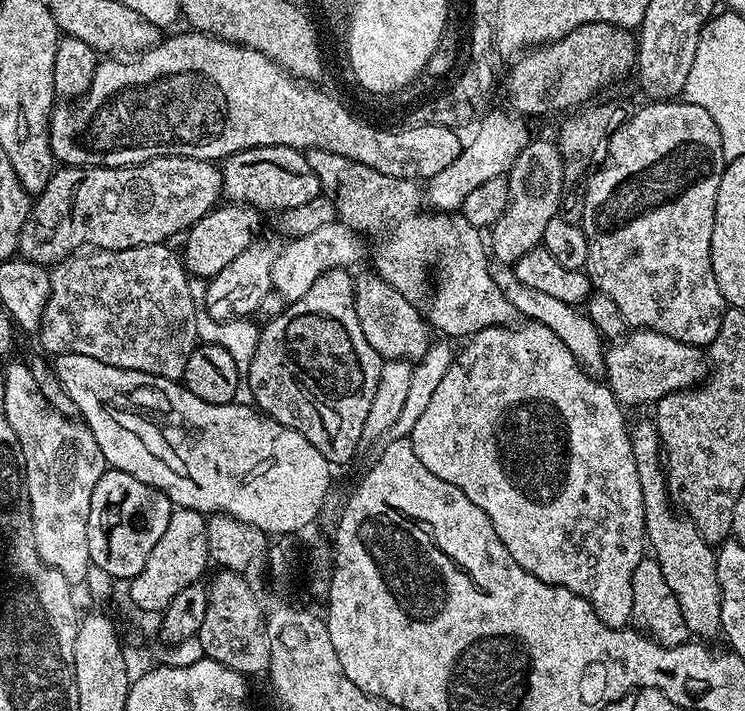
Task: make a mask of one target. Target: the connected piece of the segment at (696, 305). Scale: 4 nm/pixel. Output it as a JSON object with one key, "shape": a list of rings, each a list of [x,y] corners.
{"shape":[[[673,98],[670,100],[657,100],[655,102],[645,103],[645,108],[640,108],[629,115],[626,123],[621,126],[612,135],[610,142],[608,143],[608,158],[588,177],[586,181],[586,189],[588,193],[585,194],[584,200],[589,204],[592,209],[588,212],[588,221],[583,221],[582,227],[585,232],[588,233],[588,263],[586,265],[586,271],[588,273],[588,279],[592,281],[595,291],[606,294],[613,300],[619,308],[622,309],[623,316],[626,317],[626,322],[633,328],[649,328],[654,330],[658,334],[666,334],[670,338],[675,340],[687,340],[690,344],[697,346],[704,346],[711,342],[718,334],[718,330],[722,326],[722,318],[724,317],[725,302],[722,290],[718,290],[718,278],[714,278],[714,266],[712,265],[712,235],[714,234],[714,206],[718,202],[718,186],[722,186],[722,173],[724,173],[724,165],[726,163],[724,159],[724,151],[722,150],[722,134],[718,134],[718,126],[714,126],[714,118],[710,118],[710,113],[707,110],[702,110],[702,106],[694,106],[693,104],[685,102],[680,98]]]}

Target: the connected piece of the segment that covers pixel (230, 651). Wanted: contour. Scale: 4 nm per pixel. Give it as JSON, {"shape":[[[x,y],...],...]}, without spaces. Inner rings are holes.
{"shape":[[[227,570],[217,571],[216,581],[210,584],[210,599],[206,618],[198,633],[200,648],[207,659],[222,662],[230,670],[243,672],[245,677],[253,678],[267,673],[270,666],[270,642],[268,629],[264,627],[265,609],[260,609],[256,592],[244,581],[243,575]]]}

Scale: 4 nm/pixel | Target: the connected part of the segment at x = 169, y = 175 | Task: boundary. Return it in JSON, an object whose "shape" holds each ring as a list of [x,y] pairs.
{"shape":[[[159,156],[144,164],[131,164],[129,168],[60,166],[28,209],[18,252],[25,260],[51,266],[81,250],[130,250],[134,246],[162,244],[171,241],[171,236],[187,233],[198,218],[217,207],[223,190],[224,173],[213,161],[185,156]]]}

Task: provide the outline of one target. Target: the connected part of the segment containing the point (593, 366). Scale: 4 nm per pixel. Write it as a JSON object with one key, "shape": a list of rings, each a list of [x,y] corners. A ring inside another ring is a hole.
{"shape":[[[492,262],[489,263],[489,268],[495,285],[498,286],[498,290],[502,290],[502,295],[510,301],[510,306],[514,306],[516,313],[525,321],[541,324],[554,330],[554,334],[558,334],[558,338],[562,338],[566,350],[570,350],[570,354],[574,354],[574,358],[586,375],[593,378],[605,375],[605,341],[602,339],[600,331],[594,326],[594,322],[590,322],[590,318],[579,307],[562,302],[559,298],[541,294],[539,290],[530,290],[530,286],[522,286],[522,282],[518,282],[513,265]]]}

